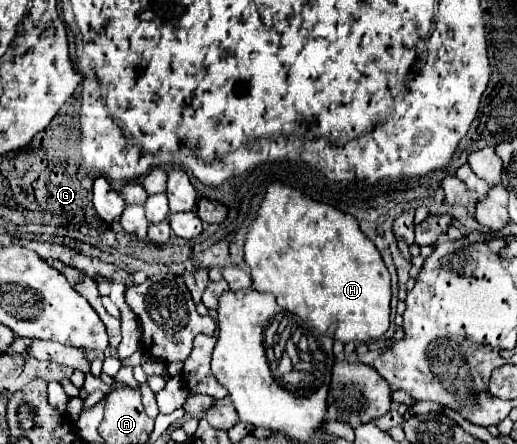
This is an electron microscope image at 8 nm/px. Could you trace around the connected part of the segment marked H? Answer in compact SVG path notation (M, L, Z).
M273 181L267 185L267 193L257 209L257 217L245 233L243 251L245 263L251 269L253 289L273 293L283 309L295 313L321 333L325 333L329 325L335 325L335 339L343 343L367 343L383 337L383 333L389 329L391 277L377 247L359 229L353 215L347 215L333 205L313 201L289 183Z

